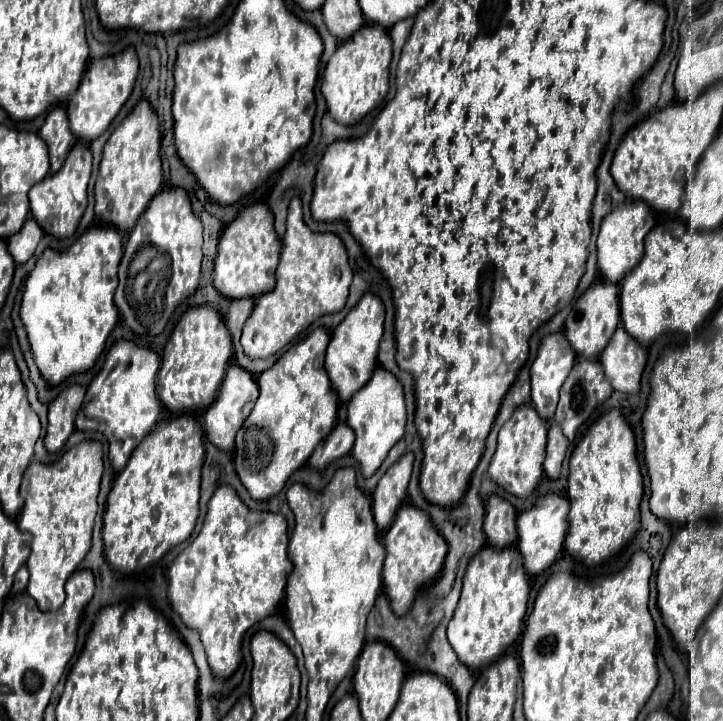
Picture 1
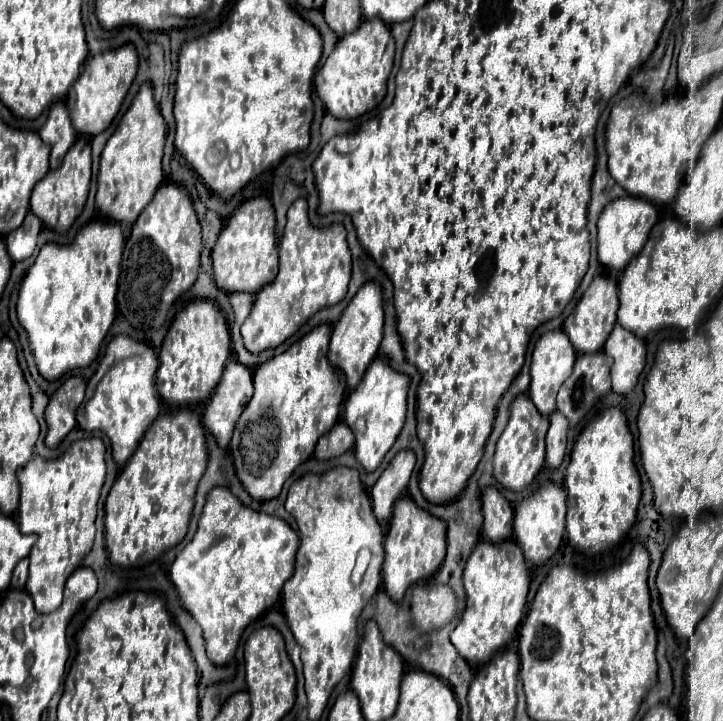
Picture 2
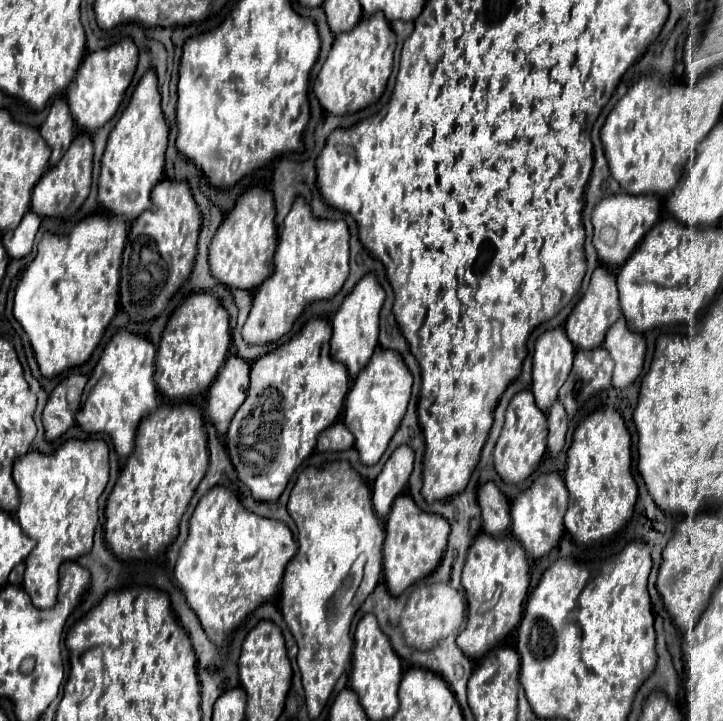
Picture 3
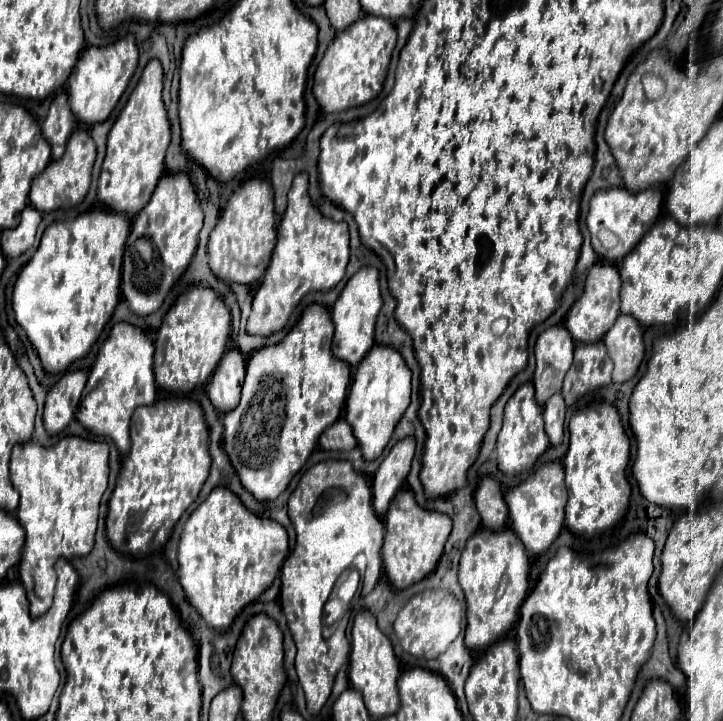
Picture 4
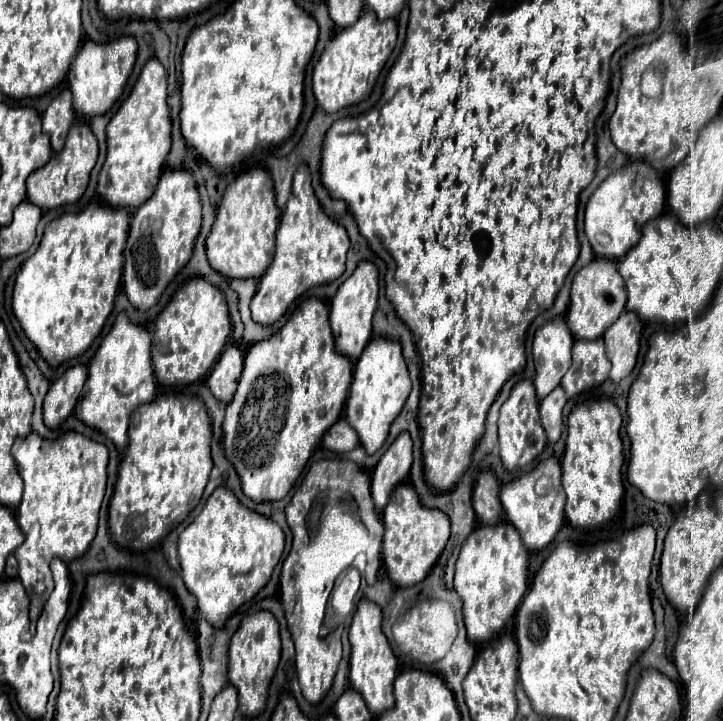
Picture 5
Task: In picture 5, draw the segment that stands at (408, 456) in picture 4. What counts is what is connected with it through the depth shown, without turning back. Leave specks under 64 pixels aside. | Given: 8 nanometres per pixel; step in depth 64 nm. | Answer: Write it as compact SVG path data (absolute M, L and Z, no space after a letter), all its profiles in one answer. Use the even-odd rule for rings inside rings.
M408 432L400 434L386 454L380 458L372 474L372 500L378 510L384 510L392 490L402 484L412 466L412 438Z

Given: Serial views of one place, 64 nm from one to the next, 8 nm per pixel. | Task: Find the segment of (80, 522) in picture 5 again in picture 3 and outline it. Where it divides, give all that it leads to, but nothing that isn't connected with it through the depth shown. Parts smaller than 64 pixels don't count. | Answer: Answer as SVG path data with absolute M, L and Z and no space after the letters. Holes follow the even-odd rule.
M100 438L88 440L68 440L54 454L40 454L32 450L28 456L22 456L14 464L14 480L20 490L20 506L18 506L18 522L22 532L36 540L34 550L28 554L24 584L22 588L32 598L32 604L38 610L54 608L58 602L58 582L60 582L60 566L64 562L72 562L82 554L90 552L94 542L94 528L98 522L98 498L108 482L108 446Z

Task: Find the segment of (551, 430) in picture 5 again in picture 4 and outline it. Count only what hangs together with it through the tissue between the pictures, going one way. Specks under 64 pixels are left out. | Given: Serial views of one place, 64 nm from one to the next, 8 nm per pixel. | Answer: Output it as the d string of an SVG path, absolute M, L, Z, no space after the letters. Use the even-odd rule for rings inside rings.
M554 394L546 404L544 404L544 422L546 422L546 434L550 438L552 446L562 444L564 438L564 420L566 420L566 404L558 394Z

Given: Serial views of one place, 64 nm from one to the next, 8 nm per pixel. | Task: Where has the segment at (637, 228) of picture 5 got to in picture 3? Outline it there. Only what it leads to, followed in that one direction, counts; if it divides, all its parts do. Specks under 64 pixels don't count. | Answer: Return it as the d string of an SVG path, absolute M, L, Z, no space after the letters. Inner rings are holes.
M608 196L608 200L602 200L596 206L596 212L592 214L592 226L594 226L594 246L598 250L598 258L602 264L610 264L610 268L618 268L628 260L628 256L642 244L646 232L654 226L660 214L660 202L652 196Z

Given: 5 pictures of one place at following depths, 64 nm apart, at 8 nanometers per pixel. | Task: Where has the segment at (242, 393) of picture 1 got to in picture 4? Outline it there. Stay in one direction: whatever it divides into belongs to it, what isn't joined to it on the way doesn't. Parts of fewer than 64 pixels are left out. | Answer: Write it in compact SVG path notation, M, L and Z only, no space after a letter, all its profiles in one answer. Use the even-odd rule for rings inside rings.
M228 350L224 360L220 360L220 368L216 368L216 376L208 382L208 398L218 412L230 412L240 402L242 382L246 376L246 360L238 350Z

